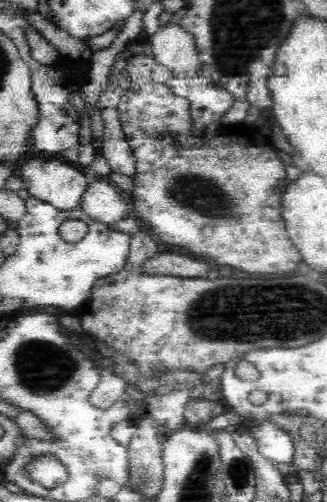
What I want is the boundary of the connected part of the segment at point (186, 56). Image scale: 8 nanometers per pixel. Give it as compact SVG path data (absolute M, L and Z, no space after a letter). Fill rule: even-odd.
M167 22L146 39L155 59L171 69L200 67L195 38L181 24ZM198 65L198 66L197 66Z

